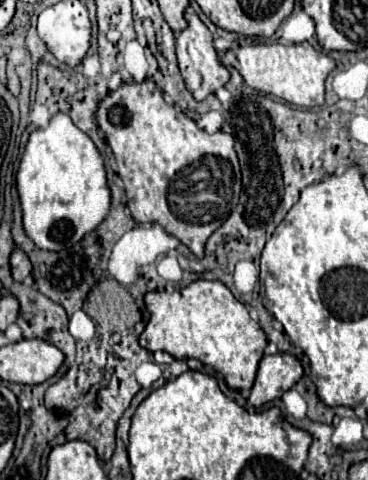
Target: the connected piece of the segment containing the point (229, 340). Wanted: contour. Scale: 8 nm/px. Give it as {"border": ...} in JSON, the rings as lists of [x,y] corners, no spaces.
{"border":[[[198,279],[184,289],[168,291],[152,291],[144,297],[146,307],[150,311],[150,321],[140,335],[140,345],[148,351],[166,351],[176,359],[200,359],[204,365],[216,369],[230,389],[250,389],[256,377],[258,361],[262,359],[262,351],[266,347],[266,335],[260,325],[250,317],[248,309],[232,295],[232,291],[220,281]]]}

